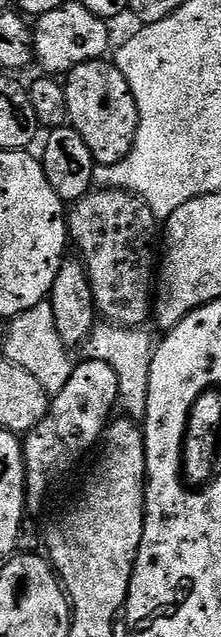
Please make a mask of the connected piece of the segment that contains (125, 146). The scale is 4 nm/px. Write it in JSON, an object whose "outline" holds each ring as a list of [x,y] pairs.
{"outline":[[[110,59],[86,60],[65,76],[65,98],[70,127],[85,138],[96,165],[121,162],[133,150],[139,125],[137,102],[125,74]]]}

